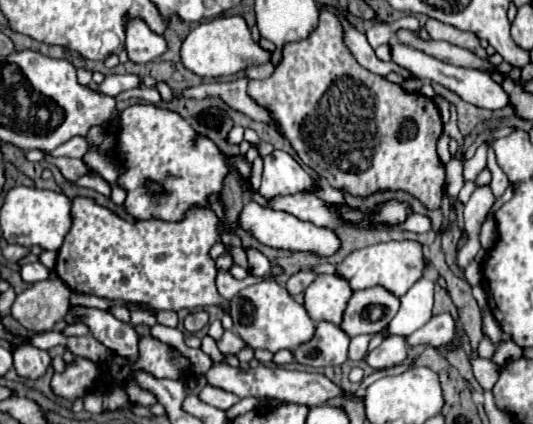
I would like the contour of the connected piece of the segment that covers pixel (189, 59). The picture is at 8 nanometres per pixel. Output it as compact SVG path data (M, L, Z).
M226 16L226 18L212 18L208 22L198 24L182 42L180 58L184 68L202 76L202 78L216 78L216 76L232 76L248 66L264 64L270 60L270 52L260 48L252 36L250 28L246 26L242 16Z

